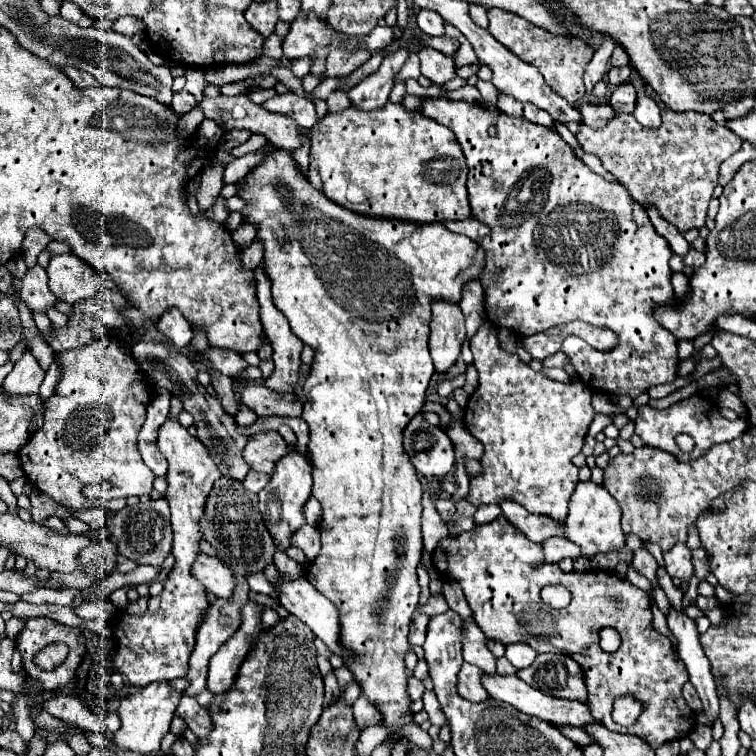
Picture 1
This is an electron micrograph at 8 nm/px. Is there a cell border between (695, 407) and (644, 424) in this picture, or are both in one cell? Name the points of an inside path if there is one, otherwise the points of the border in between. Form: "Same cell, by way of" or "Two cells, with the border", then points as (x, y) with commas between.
Same cell, by way of (659, 423), (645, 426)

